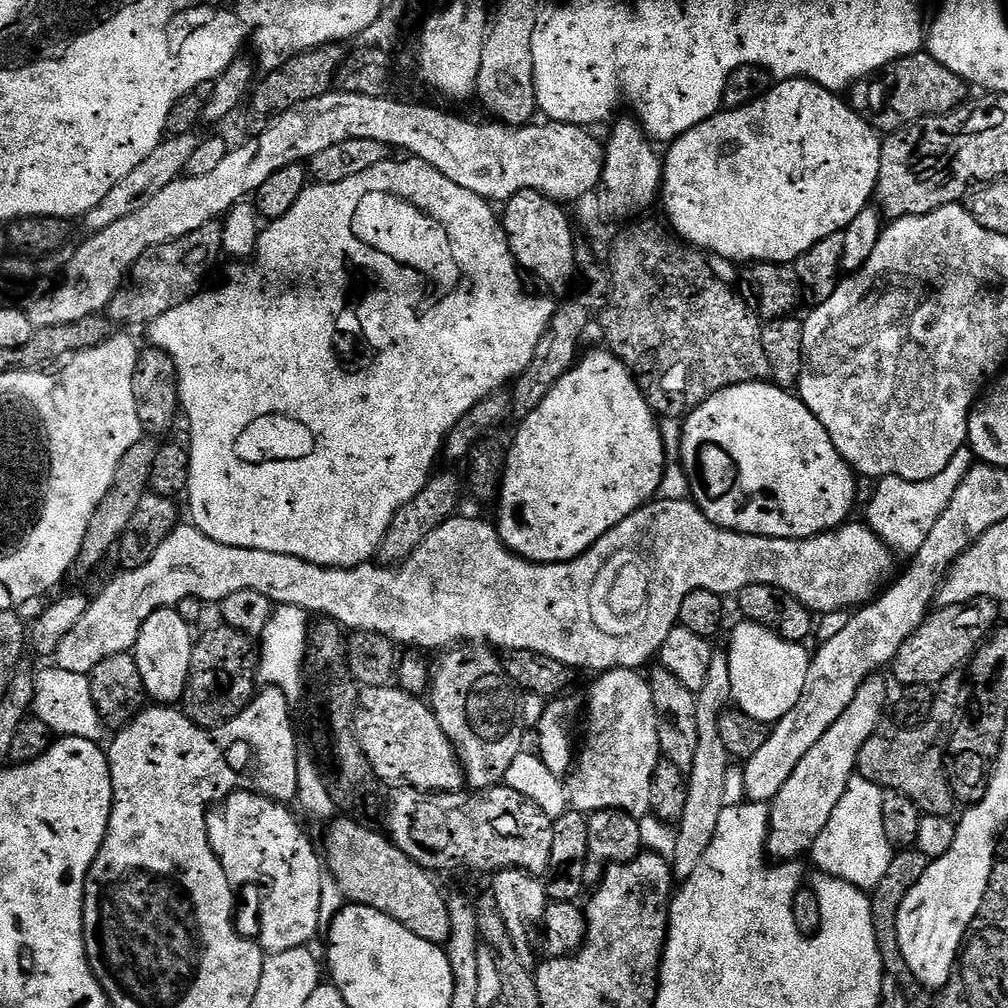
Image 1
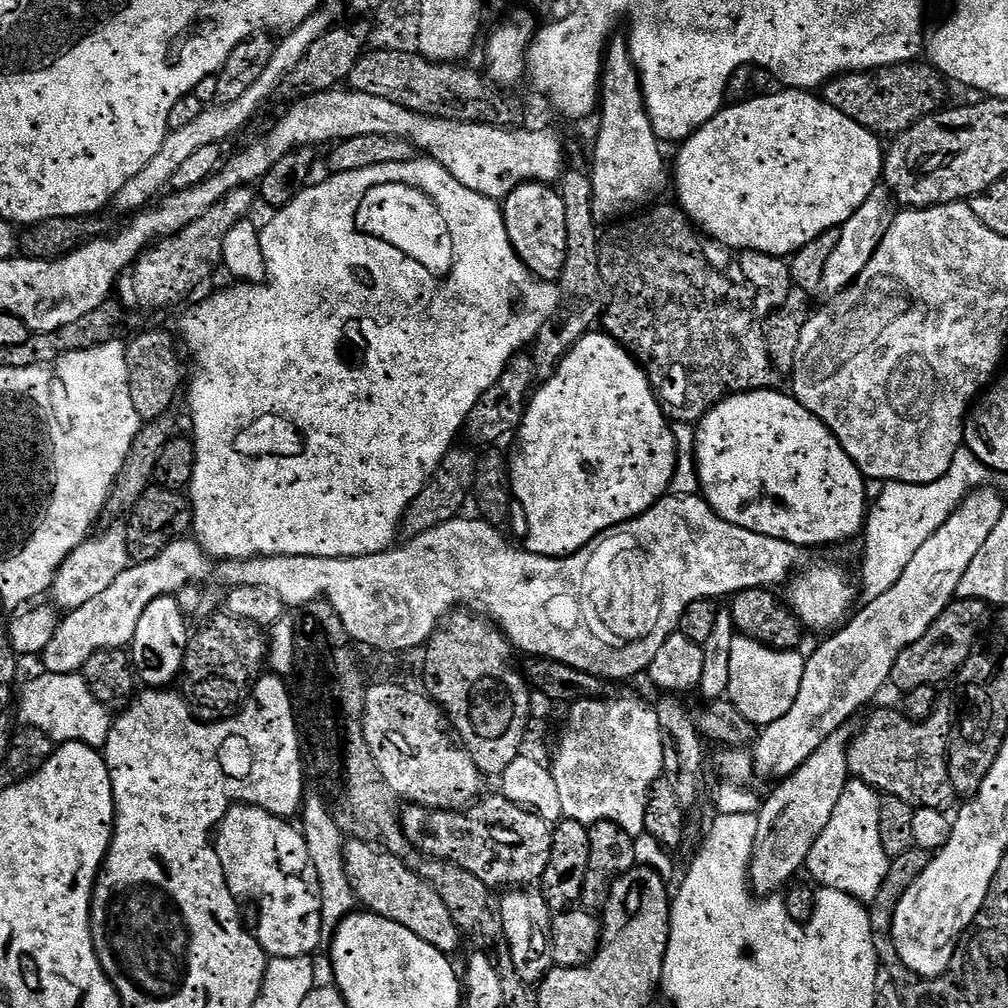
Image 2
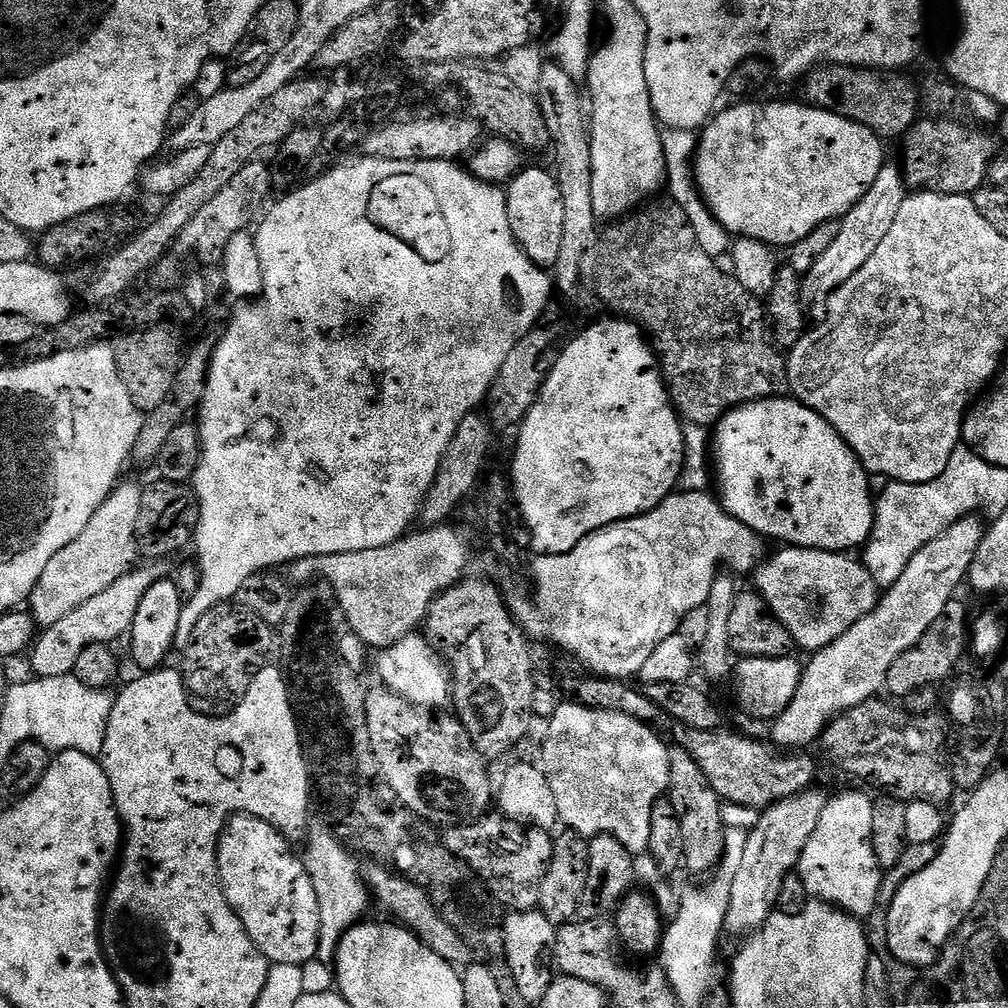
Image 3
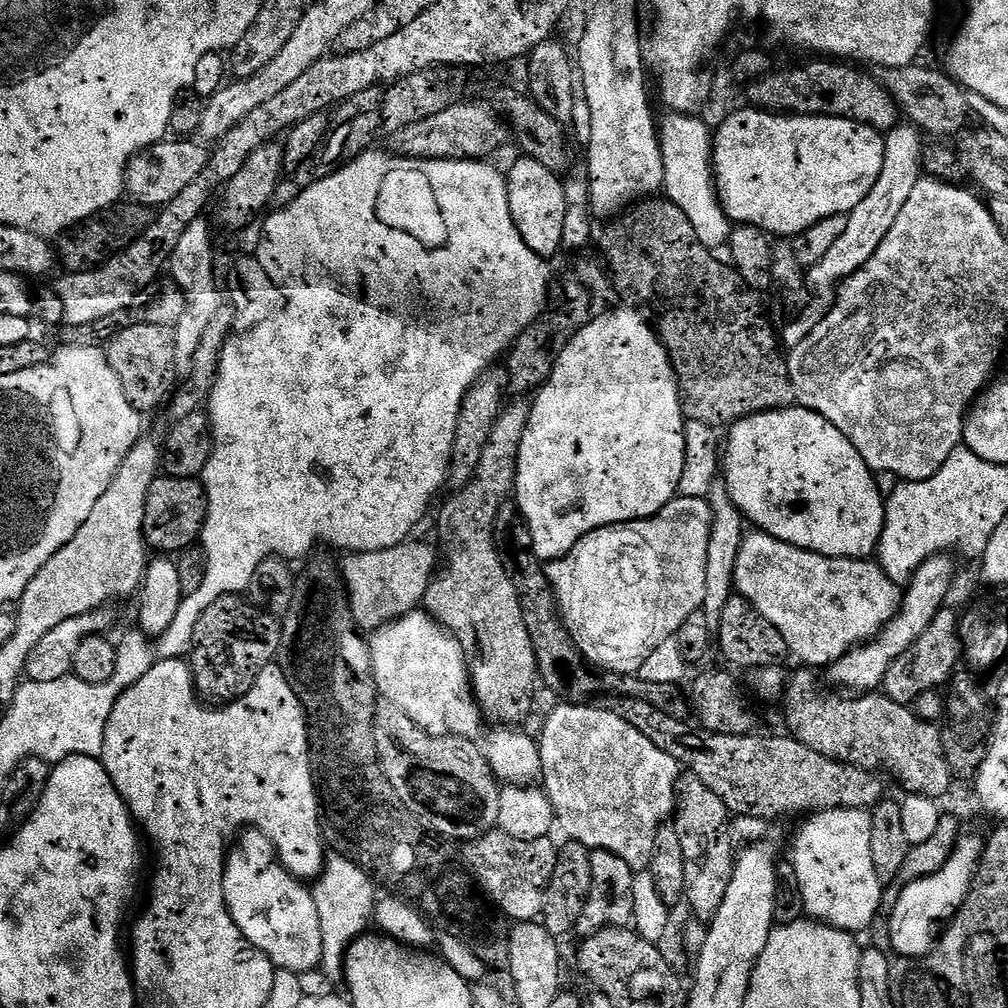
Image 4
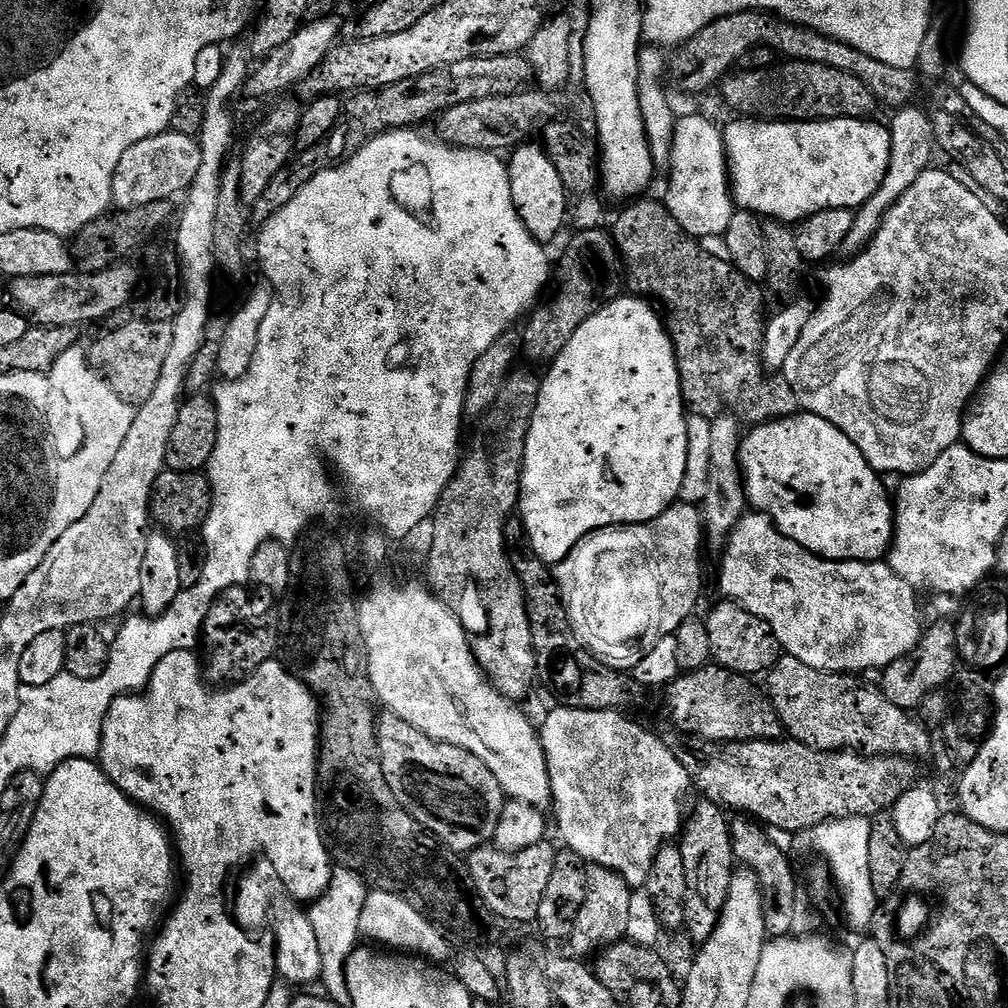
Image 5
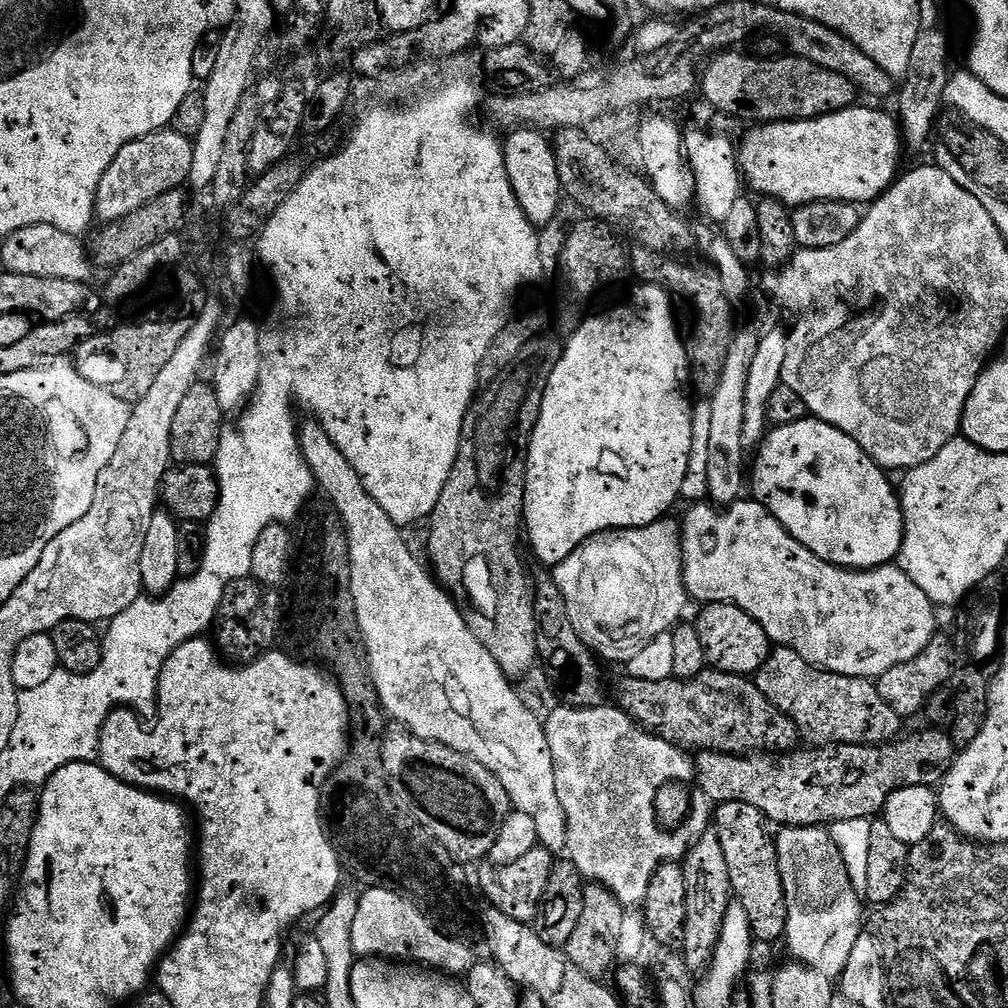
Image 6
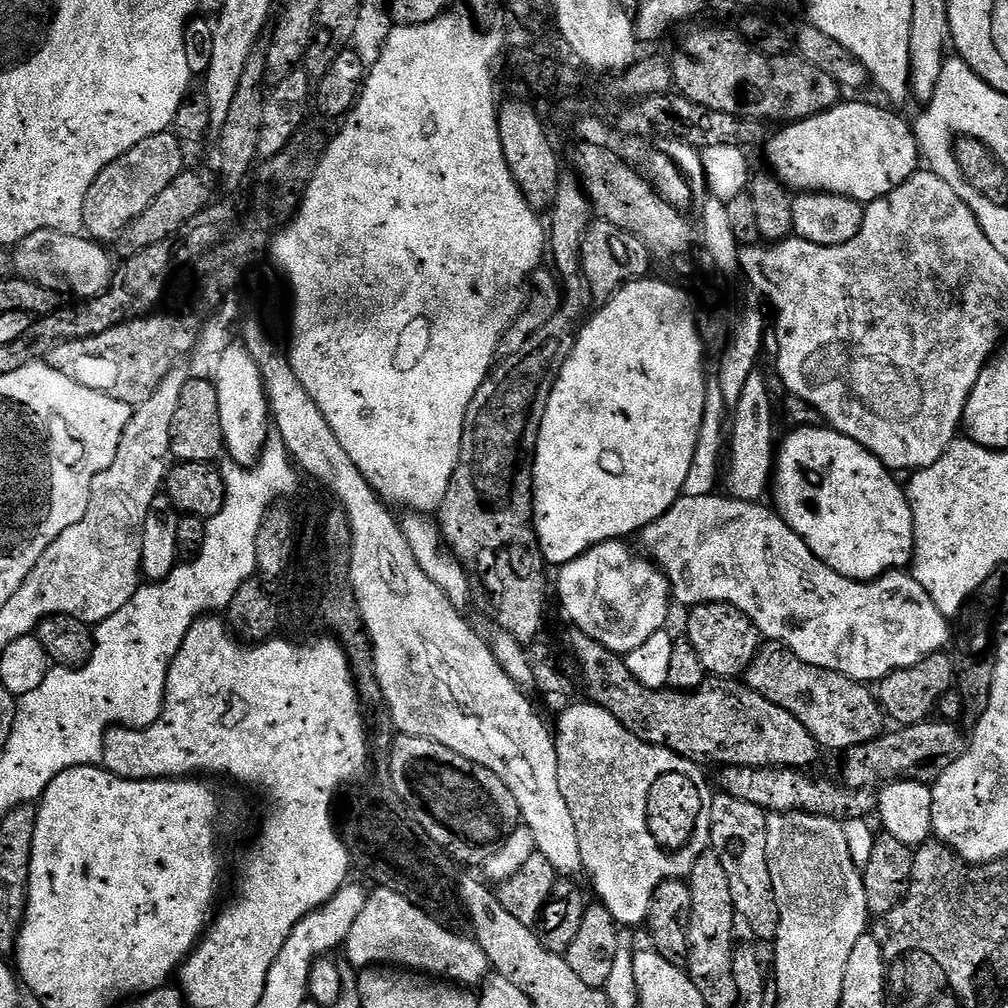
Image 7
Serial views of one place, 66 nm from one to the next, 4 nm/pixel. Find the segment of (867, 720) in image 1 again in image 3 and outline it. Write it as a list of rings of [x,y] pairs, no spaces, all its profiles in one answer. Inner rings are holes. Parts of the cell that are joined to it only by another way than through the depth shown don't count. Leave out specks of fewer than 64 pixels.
[[[813,786],[807,792],[799,792],[797,796],[771,804],[761,811],[760,821],[748,832],[746,850],[734,874],[730,906],[724,923],[729,933],[743,937],[755,932],[768,921],[768,917],[779,905],[782,882],[786,882],[786,878],[797,871],[802,852],[817,829],[822,812],[829,802],[829,797],[823,796],[818,789],[819,787]]]

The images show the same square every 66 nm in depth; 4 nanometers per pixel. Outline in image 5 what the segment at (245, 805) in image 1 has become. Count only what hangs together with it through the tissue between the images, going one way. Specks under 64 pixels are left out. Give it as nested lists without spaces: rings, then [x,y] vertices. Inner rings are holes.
[[[270,866],[263,867],[249,867],[243,873],[245,876],[241,878],[240,885],[236,888],[234,919],[241,928],[256,930],[252,928],[262,927],[267,922],[268,915],[272,915],[272,928],[276,931],[274,947],[279,979],[289,986],[312,983],[315,985],[322,974],[322,954],[318,954],[318,937],[314,934],[314,926],[310,926],[307,911],[295,899],[287,900],[284,897],[285,885],[274,869]]]

